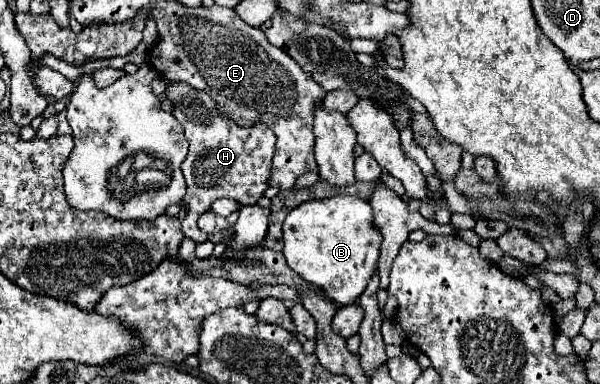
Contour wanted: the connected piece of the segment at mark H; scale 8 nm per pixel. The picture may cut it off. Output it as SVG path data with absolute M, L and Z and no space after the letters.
M169 85L167 99L175 103L173 117L183 125L185 137L189 141L189 155L181 165L187 181L187 195L183 199L187 205L187 217L181 221L181 227L185 237L193 239L195 243L203 243L207 241L207 235L197 229L197 219L215 199L229 197L239 205L251 205L263 197L277 137L263 123L239 127L233 121L227 121L219 115L215 101L211 101L205 93L191 89L189 85Z

